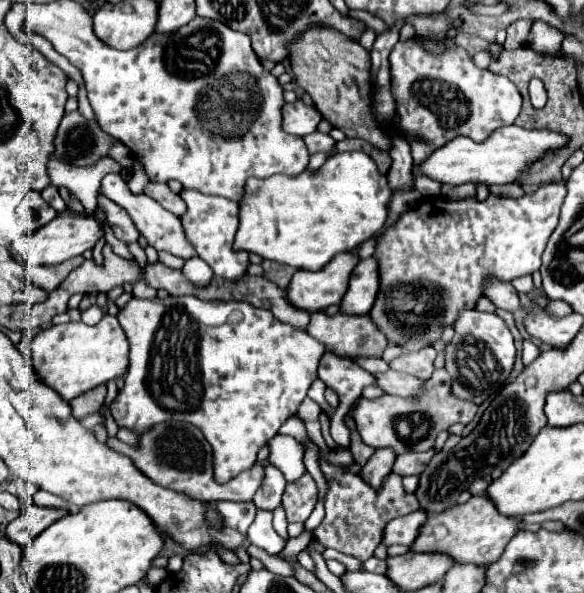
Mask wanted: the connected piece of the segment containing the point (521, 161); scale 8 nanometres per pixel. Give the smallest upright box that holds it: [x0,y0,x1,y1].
[413,125,567,185]

